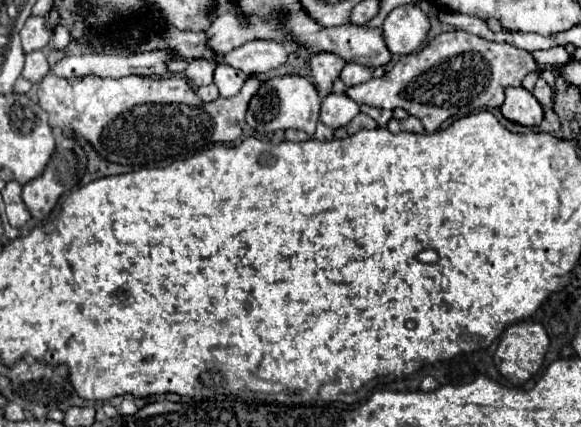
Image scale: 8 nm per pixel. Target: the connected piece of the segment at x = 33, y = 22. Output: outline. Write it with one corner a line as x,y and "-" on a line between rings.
29,17
21,29
21,43
23,43
23,51
31,53
35,49
43,49
49,39
51,39
51,31
45,29
43,25
43,17

